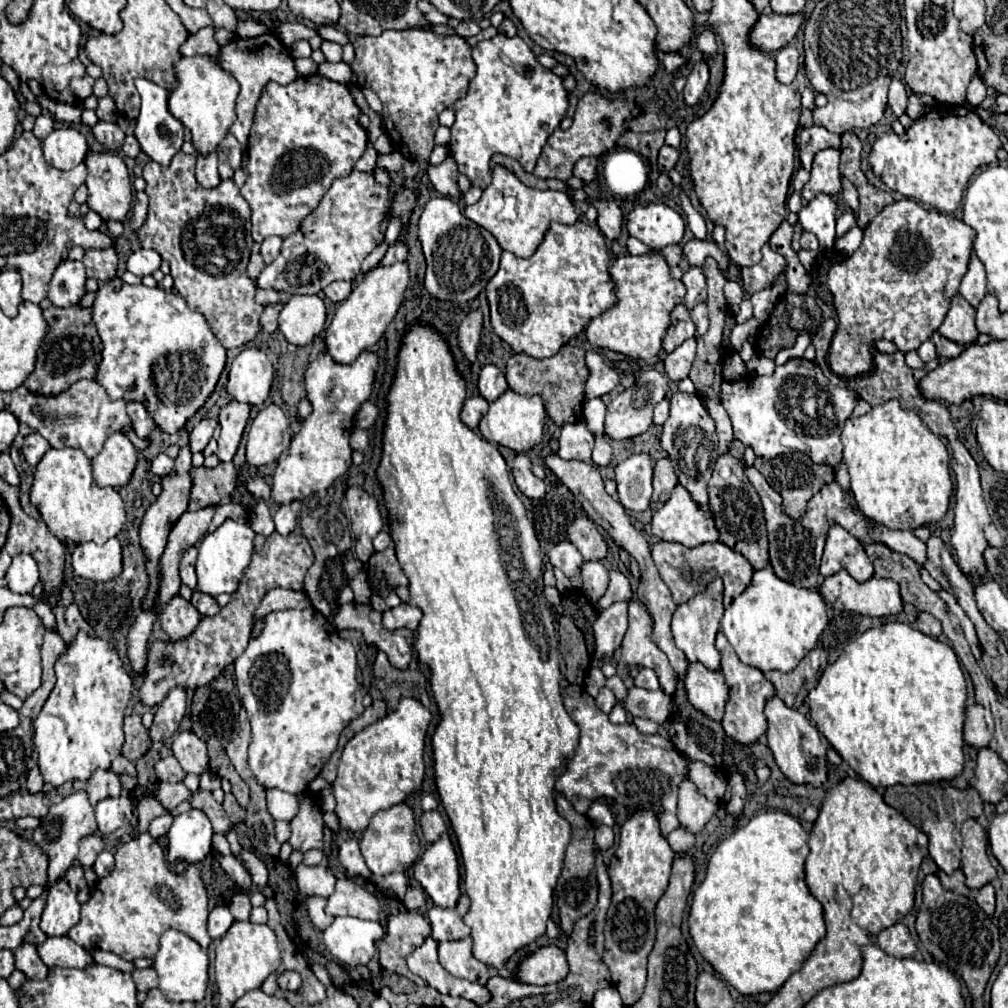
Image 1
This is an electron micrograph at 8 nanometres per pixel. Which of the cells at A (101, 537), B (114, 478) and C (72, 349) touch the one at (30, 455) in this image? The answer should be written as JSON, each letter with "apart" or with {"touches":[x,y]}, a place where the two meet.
{"A":{"touches":[42,457]},"B":"apart","C":"apart"}

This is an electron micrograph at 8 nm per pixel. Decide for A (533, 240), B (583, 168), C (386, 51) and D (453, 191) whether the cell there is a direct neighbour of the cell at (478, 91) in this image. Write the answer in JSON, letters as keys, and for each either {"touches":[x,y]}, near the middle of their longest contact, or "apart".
{"A":{"touches":[489,179]},"B":"apart","C":{"touches":[470,80]},"D":{"touches":[454,161]}}

